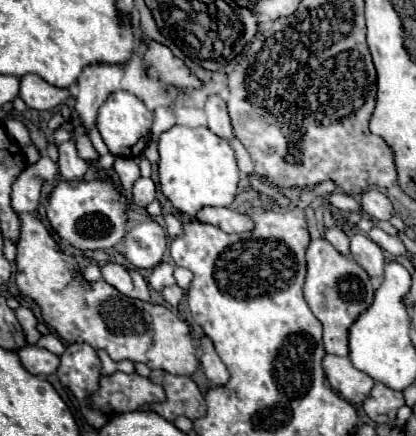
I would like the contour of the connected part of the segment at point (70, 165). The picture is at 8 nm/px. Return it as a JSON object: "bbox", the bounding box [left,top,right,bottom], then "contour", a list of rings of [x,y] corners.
{"bbox":[59,140,89,180],"contour":[[[71,140],[63,142],[59,146],[59,172],[61,172],[61,176],[65,180],[75,180],[75,178],[81,178],[87,170],[89,170],[89,162],[81,160],[77,156],[75,144]]]}

